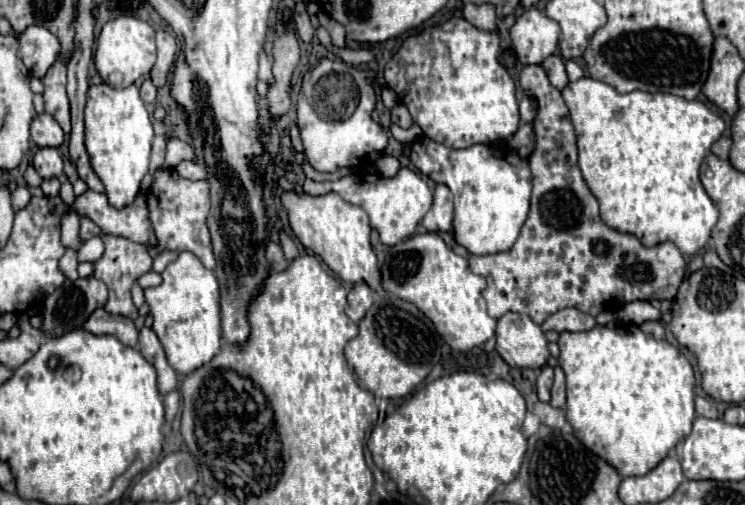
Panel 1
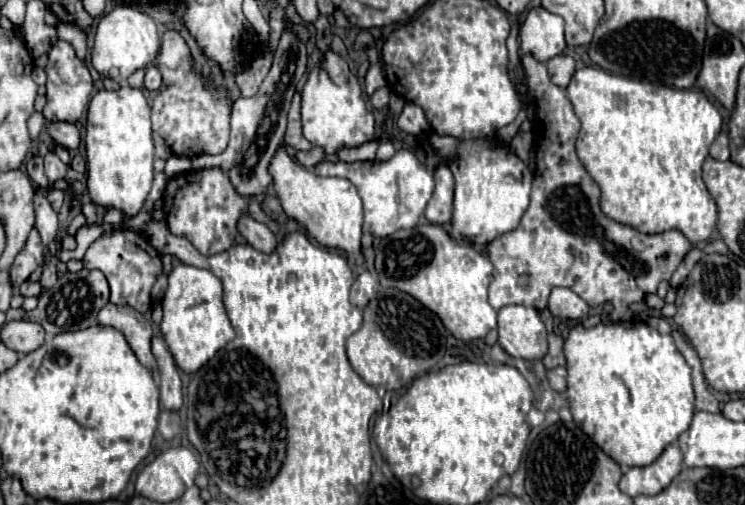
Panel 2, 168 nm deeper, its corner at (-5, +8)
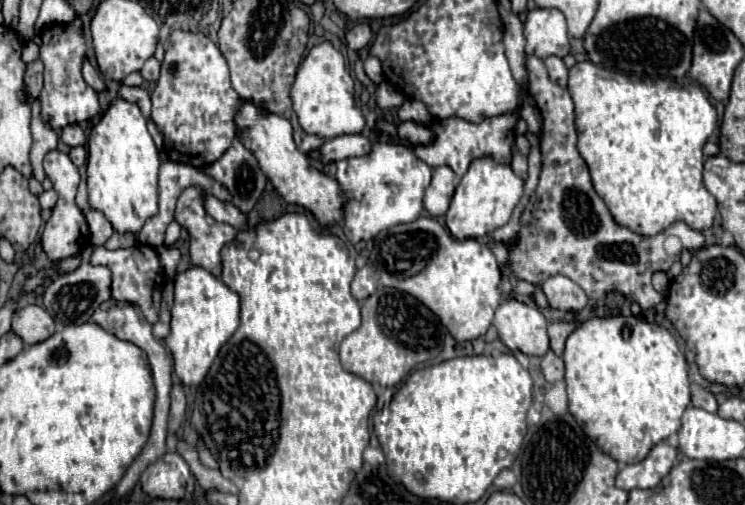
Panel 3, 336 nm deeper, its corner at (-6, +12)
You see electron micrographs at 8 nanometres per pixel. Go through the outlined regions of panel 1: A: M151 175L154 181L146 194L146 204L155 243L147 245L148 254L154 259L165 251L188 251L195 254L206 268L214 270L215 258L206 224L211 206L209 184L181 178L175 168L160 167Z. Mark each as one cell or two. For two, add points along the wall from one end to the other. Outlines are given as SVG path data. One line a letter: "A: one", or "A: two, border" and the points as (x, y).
A: one

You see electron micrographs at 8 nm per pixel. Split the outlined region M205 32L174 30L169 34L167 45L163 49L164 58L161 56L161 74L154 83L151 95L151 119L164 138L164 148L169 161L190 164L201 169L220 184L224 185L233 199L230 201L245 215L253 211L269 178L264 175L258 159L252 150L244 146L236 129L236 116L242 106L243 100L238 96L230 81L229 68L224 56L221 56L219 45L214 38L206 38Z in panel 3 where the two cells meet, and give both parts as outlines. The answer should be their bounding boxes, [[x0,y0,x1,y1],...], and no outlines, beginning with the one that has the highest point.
[[150,29,243,169],[201,134,269,215]]

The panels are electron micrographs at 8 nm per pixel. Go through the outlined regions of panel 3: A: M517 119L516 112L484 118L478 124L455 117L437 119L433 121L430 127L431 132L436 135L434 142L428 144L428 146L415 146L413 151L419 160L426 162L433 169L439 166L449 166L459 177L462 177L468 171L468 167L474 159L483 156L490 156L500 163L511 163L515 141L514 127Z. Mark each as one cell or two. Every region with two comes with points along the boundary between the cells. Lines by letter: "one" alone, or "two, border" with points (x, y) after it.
A: one

